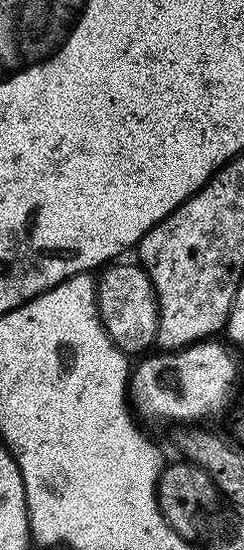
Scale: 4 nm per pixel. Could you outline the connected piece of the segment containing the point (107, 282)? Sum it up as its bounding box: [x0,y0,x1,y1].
[95,260,159,356]

